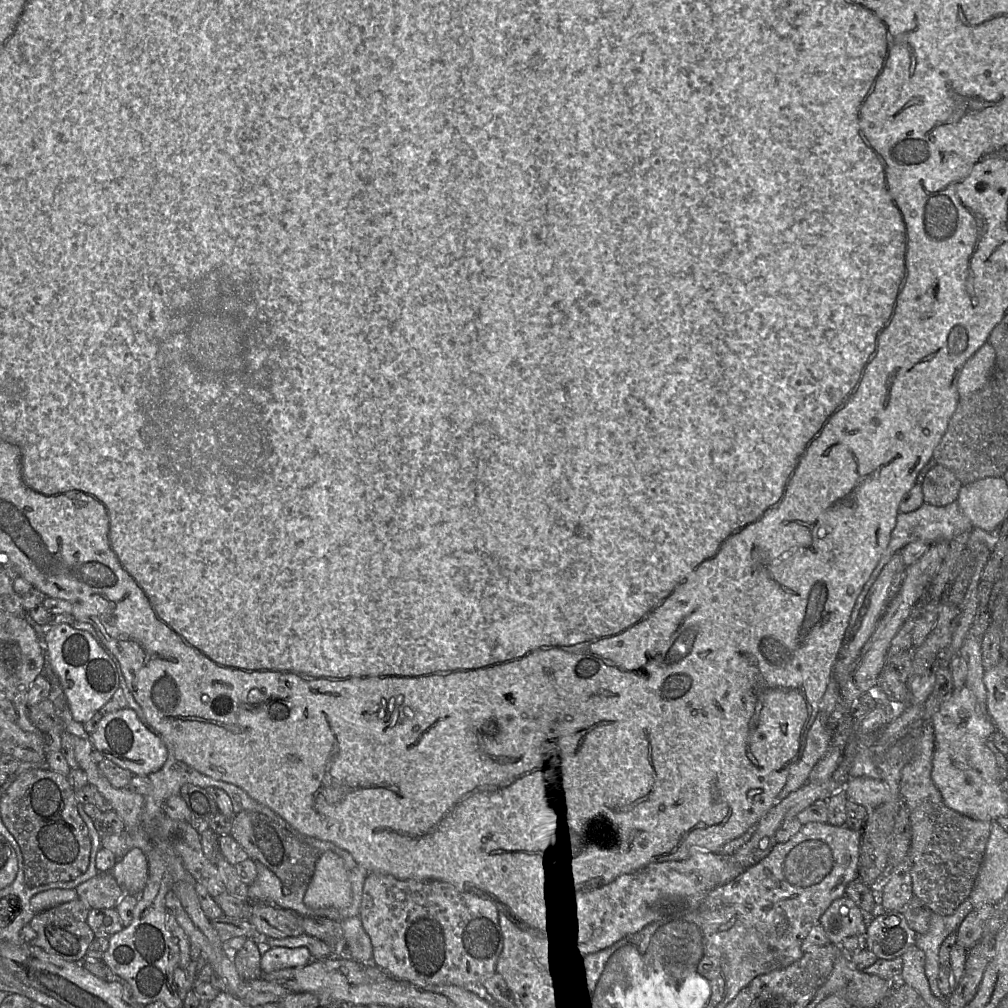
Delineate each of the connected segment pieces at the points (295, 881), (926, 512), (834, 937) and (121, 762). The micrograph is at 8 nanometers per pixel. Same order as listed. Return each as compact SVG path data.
M248 810L234 815L230 833L249 858L261 862L281 880L285 894L291 887L310 882L319 858L318 851L297 834L300 833L291 826L286 828L263 813Z
M957 501L942 507L923 503L922 506L914 511L908 513L899 512L895 528L891 533L889 544L871 573L869 579L857 596L857 600L864 600L883 567L890 561L896 552L900 552L900 550L908 543L922 541L930 545L940 541L950 542L950 540L952 540L955 536L963 532L971 532L973 528L974 526L972 525L970 519L961 511Z
M847 895L834 900L820 917L829 941L839 945L852 936L862 937L866 933L868 918Z
M119 708L117 711L104 715L99 721L95 731L90 734L95 748L104 758L109 759L119 767L127 769L133 775L148 776L158 771L167 759L167 748L163 740L150 730L129 708Z

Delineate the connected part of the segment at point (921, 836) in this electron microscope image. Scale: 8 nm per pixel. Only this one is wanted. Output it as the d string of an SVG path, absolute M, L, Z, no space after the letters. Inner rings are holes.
M926 722L921 728L921 735L917 739L912 757L901 770L899 794L909 810L912 828L909 857L913 895L921 899L932 912L952 915L972 891L991 833L992 822L970 818L945 805L941 792L931 778L933 753L934 730L931 723Z

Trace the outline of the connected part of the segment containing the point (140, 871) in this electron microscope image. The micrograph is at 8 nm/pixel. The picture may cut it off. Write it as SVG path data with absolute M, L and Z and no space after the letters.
M133 847L117 860L110 872L124 894L139 896L148 880L147 857L140 848Z

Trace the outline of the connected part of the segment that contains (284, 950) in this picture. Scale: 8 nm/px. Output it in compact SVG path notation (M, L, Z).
M284 946L272 947L261 956L260 968L262 973L301 967L316 961L306 947L288 948Z

